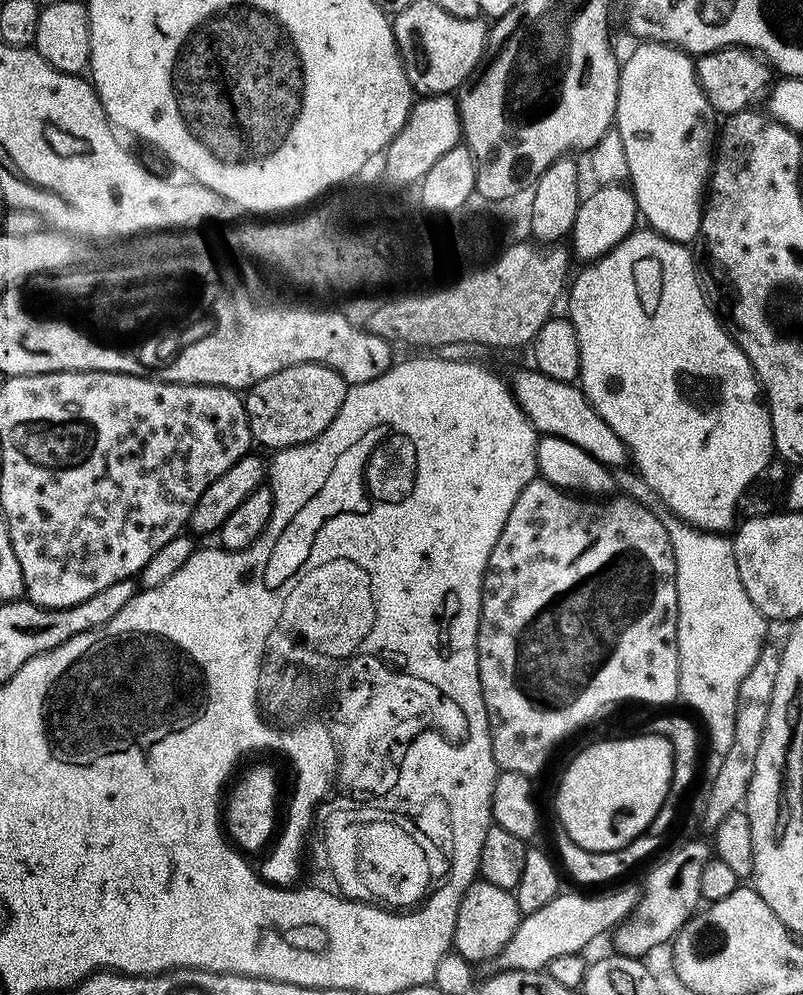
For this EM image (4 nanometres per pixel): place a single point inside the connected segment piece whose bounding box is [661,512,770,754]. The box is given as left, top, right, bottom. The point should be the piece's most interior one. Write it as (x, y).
(720, 632)

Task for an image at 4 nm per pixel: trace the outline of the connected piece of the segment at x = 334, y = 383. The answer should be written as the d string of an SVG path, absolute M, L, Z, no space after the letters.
M291 364L262 378L243 397L253 441L271 450L310 442L334 420L348 389L342 377L325 364Z

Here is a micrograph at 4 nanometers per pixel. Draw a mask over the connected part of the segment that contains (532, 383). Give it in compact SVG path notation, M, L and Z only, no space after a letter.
M527 367L513 374L510 387L518 406L540 436L566 438L566 442L574 442L578 450L586 450L586 454L610 470L629 463L628 447L622 438L618 438L618 434L614 434L614 430L610 430L610 426L606 426L606 418L594 410L592 403L584 396L583 388L575 383L558 382L558 378L537 372L535 367Z

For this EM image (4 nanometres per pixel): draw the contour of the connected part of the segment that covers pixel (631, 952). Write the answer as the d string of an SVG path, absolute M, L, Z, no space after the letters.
M707 839L688 840L677 852L670 853L661 864L656 864L649 870L639 902L614 929L615 951L619 955L647 957L647 952L654 951L659 944L667 945L680 927L696 915L702 904L702 872L709 859L710 844Z

